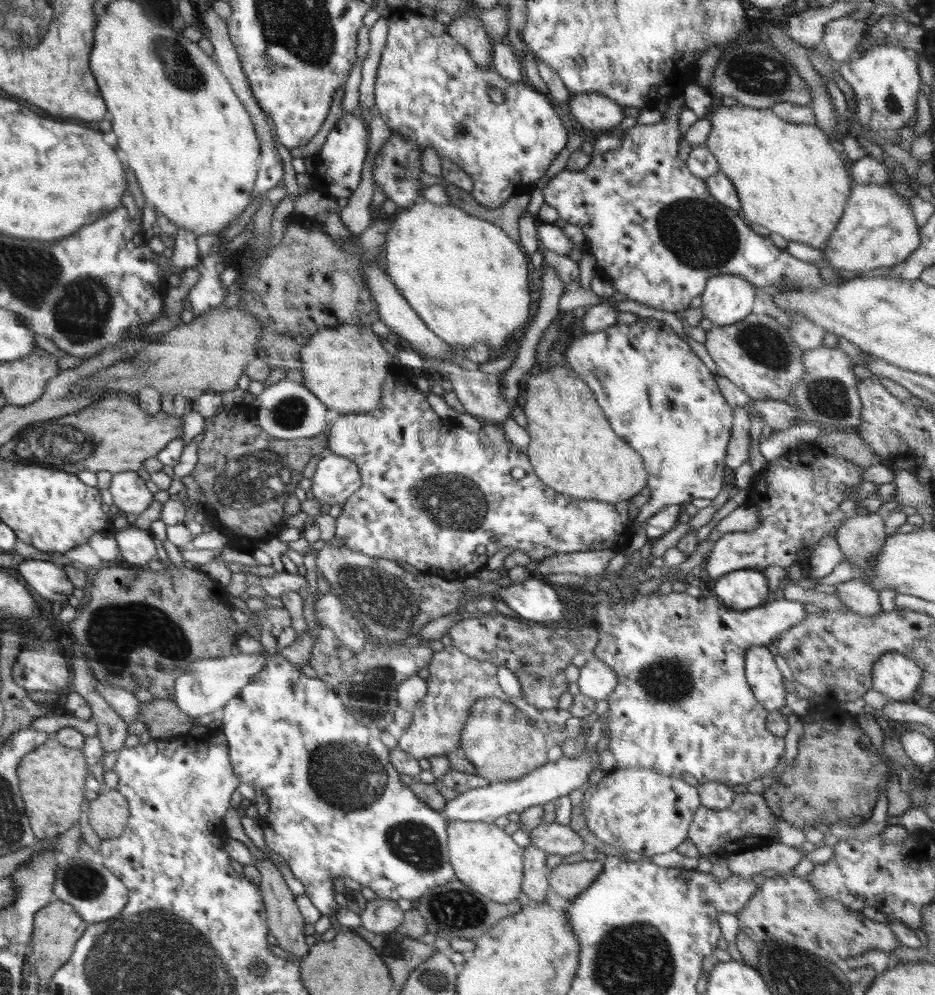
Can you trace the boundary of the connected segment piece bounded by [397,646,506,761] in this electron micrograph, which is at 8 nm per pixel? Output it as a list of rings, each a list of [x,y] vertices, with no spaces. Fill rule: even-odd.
[[[436,647],[428,664],[427,694],[413,710],[410,727],[398,738],[397,749],[410,754],[418,761],[429,757],[445,757],[461,749],[462,728],[470,718],[470,708],[478,698],[496,696],[506,701],[506,694],[499,686],[499,667],[488,661],[480,661],[459,651],[456,647]]]

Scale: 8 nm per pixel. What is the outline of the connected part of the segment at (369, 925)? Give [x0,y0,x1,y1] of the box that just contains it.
[360,898,404,934]

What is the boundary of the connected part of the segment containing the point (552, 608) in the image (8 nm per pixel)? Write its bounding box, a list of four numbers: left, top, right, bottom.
[499,578,566,621]

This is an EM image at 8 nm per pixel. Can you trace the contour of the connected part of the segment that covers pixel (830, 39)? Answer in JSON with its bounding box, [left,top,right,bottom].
[821,16,868,65]

